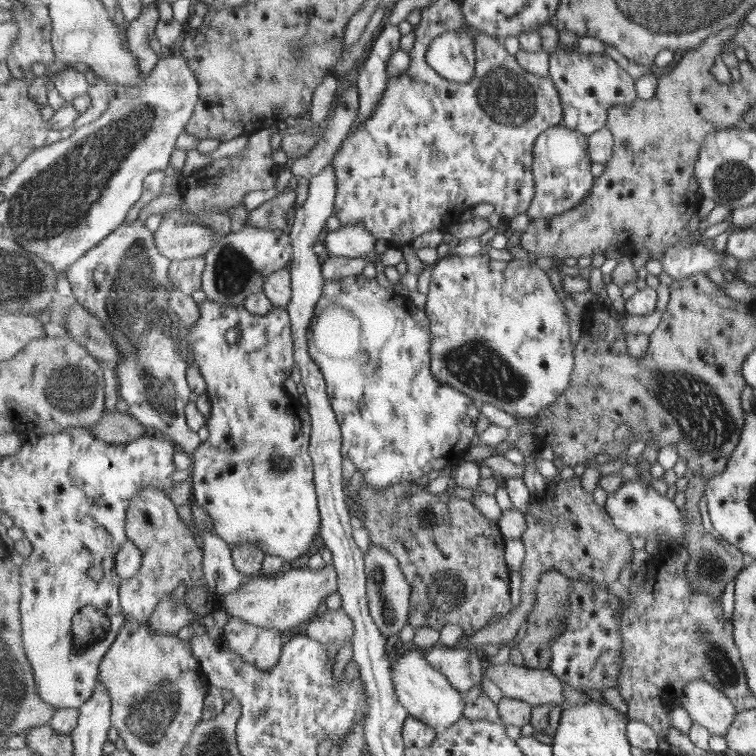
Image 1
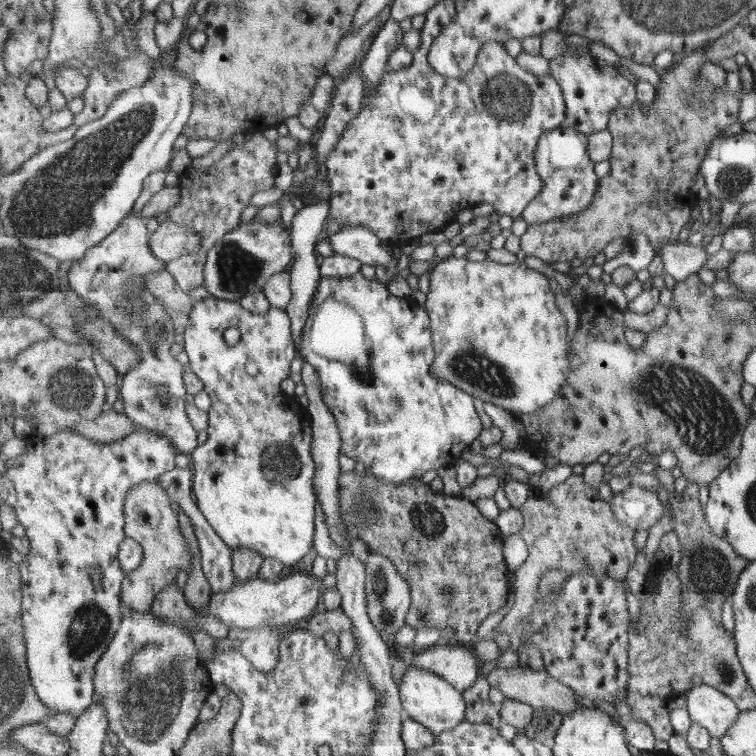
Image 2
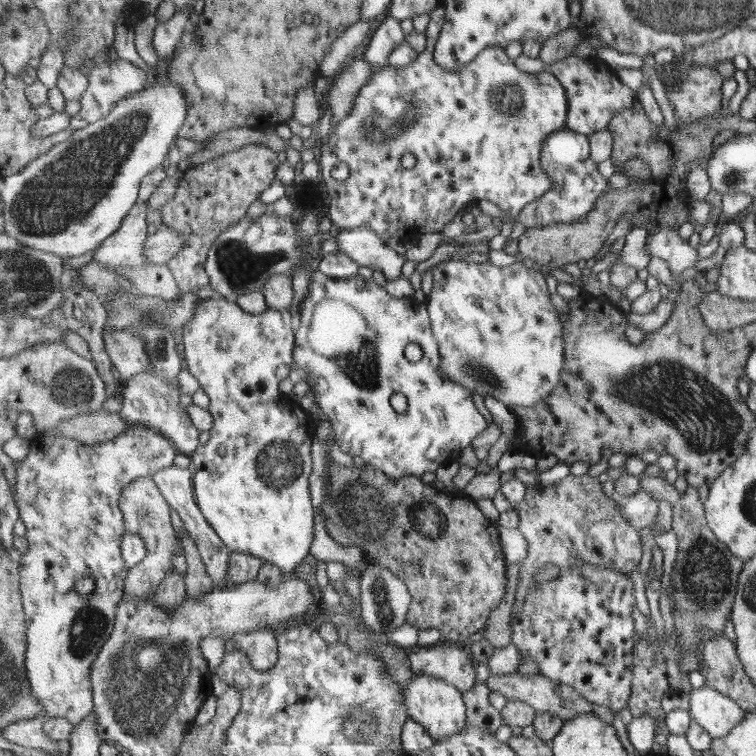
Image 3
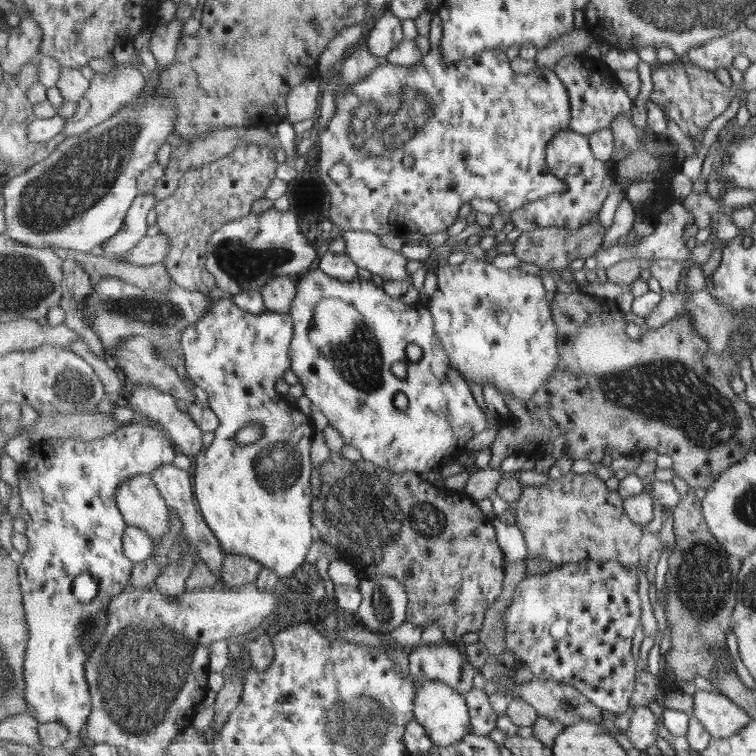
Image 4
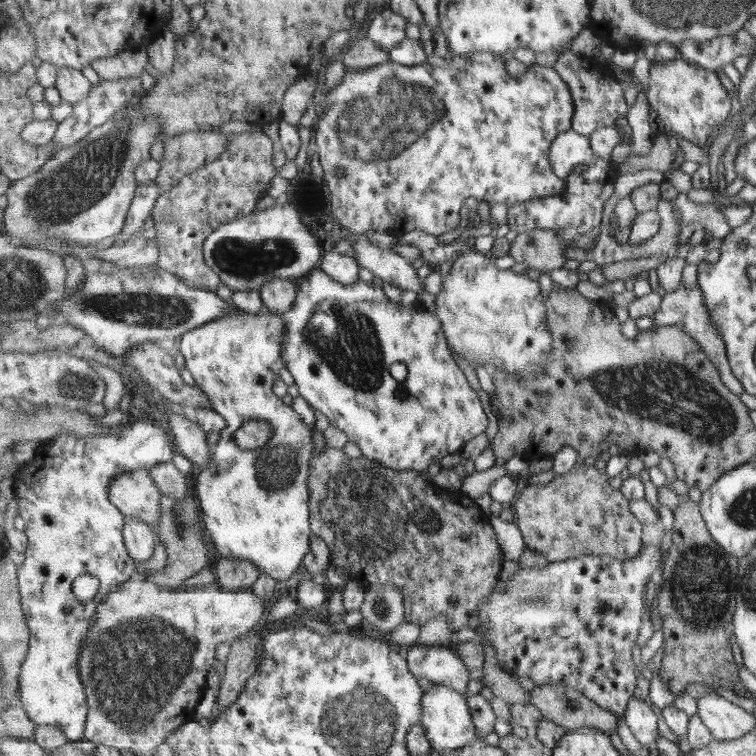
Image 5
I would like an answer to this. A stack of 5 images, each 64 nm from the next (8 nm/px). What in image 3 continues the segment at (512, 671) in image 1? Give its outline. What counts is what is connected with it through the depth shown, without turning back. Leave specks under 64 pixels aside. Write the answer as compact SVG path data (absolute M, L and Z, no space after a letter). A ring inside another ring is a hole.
M515 672L507 675L491 675L486 682L490 690L505 694L509 700L518 699L535 708L537 712L549 712L553 716L559 716L565 723L575 720L583 714L593 714L591 702L585 699L577 690L564 686L548 676L538 673L537 675L522 676Z

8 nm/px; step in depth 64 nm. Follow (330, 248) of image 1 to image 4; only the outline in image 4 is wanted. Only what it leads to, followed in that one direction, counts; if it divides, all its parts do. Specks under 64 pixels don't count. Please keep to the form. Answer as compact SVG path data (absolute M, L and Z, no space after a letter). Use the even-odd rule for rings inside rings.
M351 230L347 231L343 238L346 246L346 254L356 262L360 269L365 268L366 270L369 270L373 275L381 277L384 282L409 282L409 284L413 286L411 282L411 274L407 272L408 258L405 258L400 251L397 252L397 250L385 248L385 246L381 244L381 238L379 238L379 236L372 234L371 232L357 232L355 230Z

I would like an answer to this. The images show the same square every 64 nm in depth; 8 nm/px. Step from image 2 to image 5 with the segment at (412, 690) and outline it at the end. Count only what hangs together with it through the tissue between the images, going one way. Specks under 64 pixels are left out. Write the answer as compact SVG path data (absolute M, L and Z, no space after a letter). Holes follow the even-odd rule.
M433 684L425 693L421 725L425 728L432 749L441 752L441 754L471 746L473 741L481 739L481 737L477 737L477 728L473 721L467 697L452 690L451 687L443 685Z

